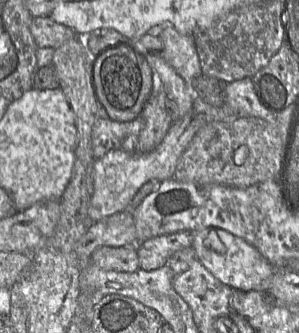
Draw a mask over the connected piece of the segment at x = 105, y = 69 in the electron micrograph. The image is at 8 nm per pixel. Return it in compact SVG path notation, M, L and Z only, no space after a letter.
M124 43L108 48L94 58L92 79L96 96L112 120L127 122L140 115L152 92L152 74L146 55Z

